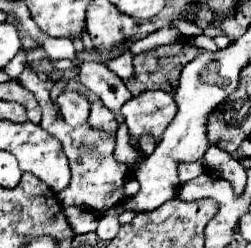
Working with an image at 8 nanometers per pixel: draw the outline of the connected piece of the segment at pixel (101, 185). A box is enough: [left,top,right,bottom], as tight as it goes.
[18,67,130,213]

